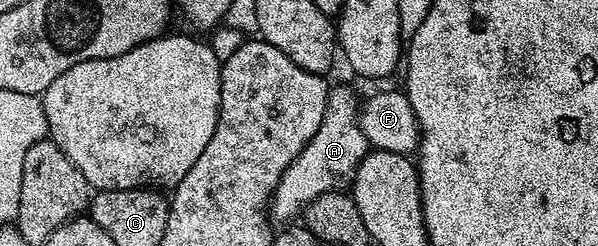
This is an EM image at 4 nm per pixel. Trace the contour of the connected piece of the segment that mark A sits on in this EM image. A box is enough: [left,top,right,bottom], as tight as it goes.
[271,86,370,221]

